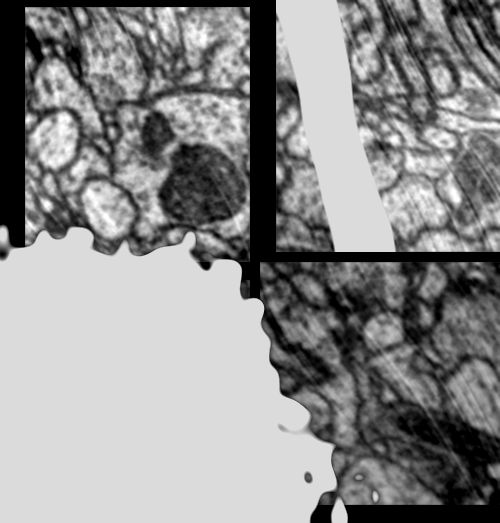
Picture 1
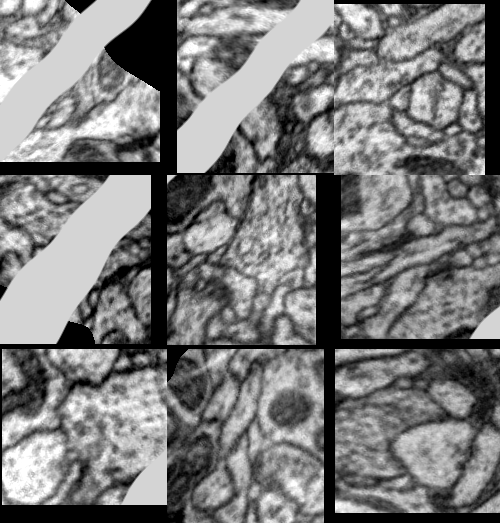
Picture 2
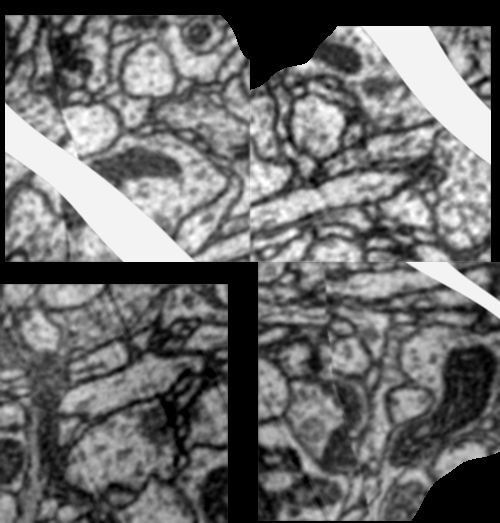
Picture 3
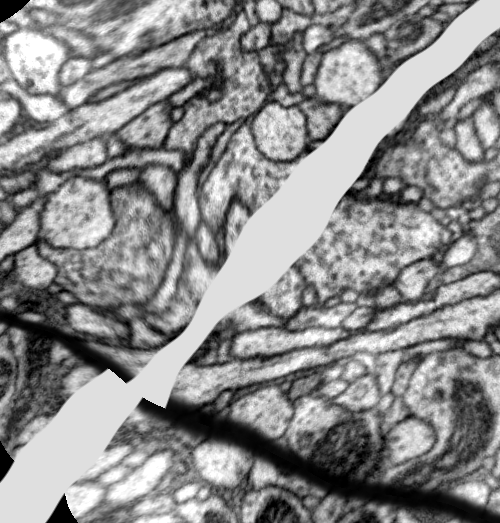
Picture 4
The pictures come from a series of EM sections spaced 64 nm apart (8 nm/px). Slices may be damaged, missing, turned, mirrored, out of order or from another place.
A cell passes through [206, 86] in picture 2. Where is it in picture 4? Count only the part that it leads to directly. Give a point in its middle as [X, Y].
[282, 286]

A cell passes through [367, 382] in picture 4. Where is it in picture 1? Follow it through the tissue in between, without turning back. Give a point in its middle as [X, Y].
[444, 139]

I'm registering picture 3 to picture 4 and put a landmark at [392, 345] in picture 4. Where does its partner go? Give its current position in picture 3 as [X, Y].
[380, 309]

